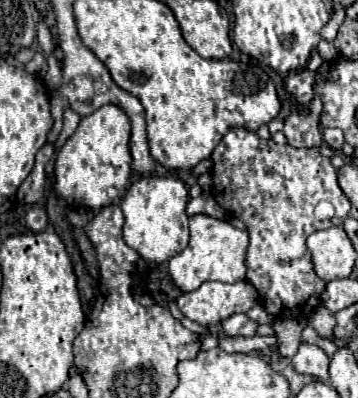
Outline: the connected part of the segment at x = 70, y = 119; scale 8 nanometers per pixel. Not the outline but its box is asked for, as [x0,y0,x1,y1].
[56,107,80,149]

